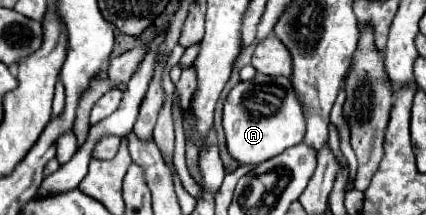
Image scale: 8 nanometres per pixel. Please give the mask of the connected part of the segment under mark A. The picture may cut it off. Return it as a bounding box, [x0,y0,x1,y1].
[223,73,303,165]

